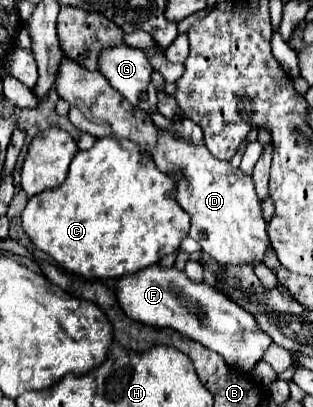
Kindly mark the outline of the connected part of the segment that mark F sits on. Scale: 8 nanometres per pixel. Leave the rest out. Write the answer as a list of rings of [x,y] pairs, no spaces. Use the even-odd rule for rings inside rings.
[[[150,265],[140,273],[118,279],[114,293],[116,301],[120,301],[120,309],[124,309],[128,317],[136,317],[136,321],[144,321],[146,325],[176,329],[180,335],[220,353],[234,371],[248,373],[256,361],[262,359],[268,345],[272,345],[270,337],[256,325],[256,319],[250,313],[222,295],[216,287],[190,281],[188,275],[176,267]]]

